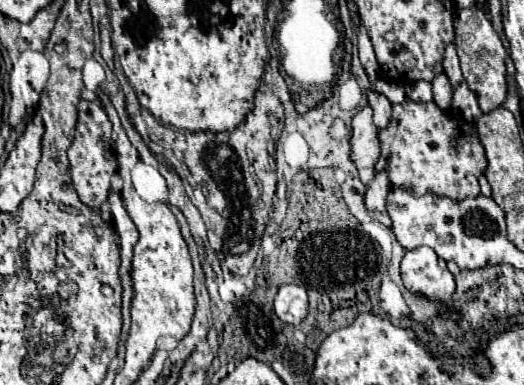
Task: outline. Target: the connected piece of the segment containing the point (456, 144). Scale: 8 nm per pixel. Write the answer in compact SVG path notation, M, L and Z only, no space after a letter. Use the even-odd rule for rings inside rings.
M408 99L402 105L392 105L390 125L378 131L378 141L380 141L380 157L374 165L374 169L376 169L376 173L386 171L388 183L392 187L408 189L416 197L434 193L434 195L446 195L454 201L464 201L468 197L480 195L478 179L484 175L484 171L488 167L486 151L482 147L476 125L470 121L464 121L454 111L442 111L434 101L416 103L416 101Z

